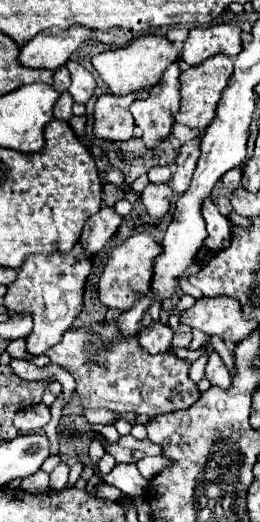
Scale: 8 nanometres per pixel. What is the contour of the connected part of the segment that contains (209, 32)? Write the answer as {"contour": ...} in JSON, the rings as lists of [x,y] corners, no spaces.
{"contour":[[[220,24],[210,28],[192,28],[188,40],[184,42],[182,60],[190,66],[202,64],[206,58],[216,54],[236,56],[242,50],[240,40],[240,26],[234,24]]]}

